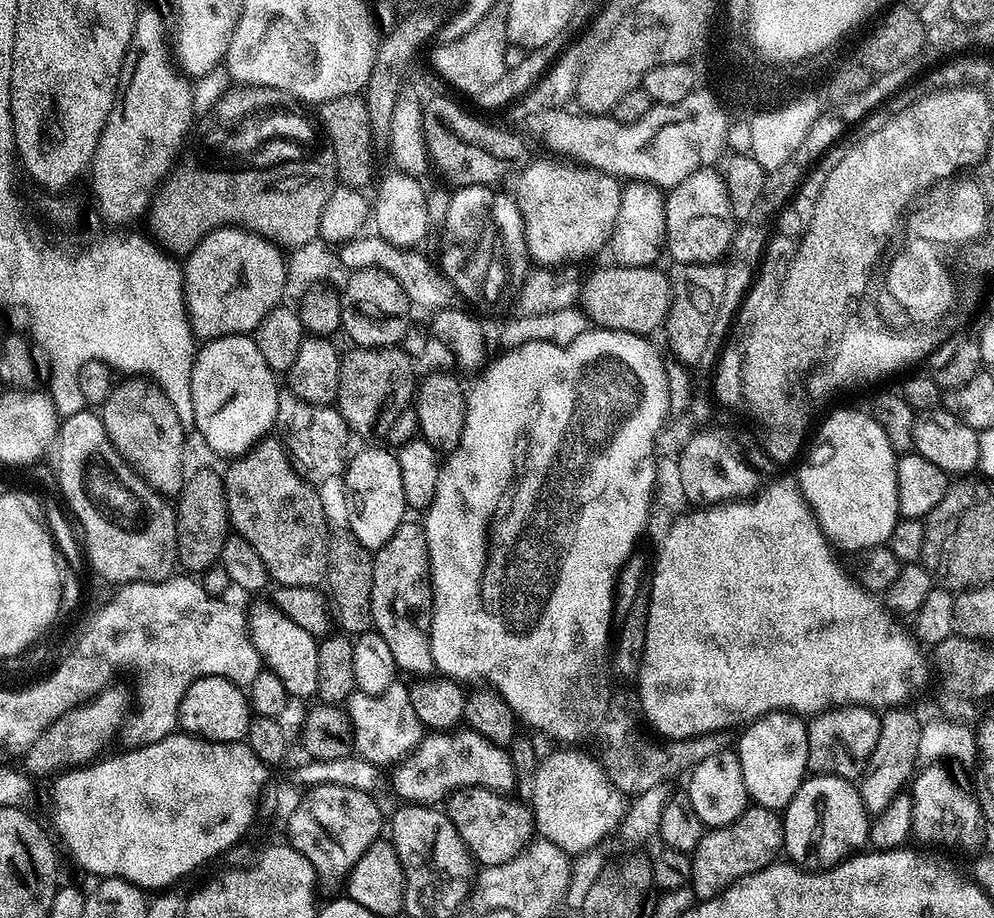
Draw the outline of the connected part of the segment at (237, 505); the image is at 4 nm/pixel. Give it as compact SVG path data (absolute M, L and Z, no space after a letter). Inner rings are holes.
M276 438L261 440L229 464L223 478L228 492L228 518L235 535L246 538L258 550L269 577L277 585L323 585L328 578L330 531L317 485L297 474L284 445Z

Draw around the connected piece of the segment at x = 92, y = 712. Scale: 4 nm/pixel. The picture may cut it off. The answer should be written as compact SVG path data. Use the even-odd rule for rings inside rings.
M109 686L87 704L71 708L62 714L49 728L42 730L32 745L22 753L23 771L29 777L55 777L61 772L79 768L95 761L98 753L123 727L130 712L130 692L124 688Z

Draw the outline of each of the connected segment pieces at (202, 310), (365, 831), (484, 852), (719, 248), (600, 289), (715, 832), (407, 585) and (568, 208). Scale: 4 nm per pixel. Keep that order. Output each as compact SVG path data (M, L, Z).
M219 228L189 252L182 264L184 274L184 305L192 335L201 341L217 340L223 336L242 336L255 333L256 327L285 299L284 283L288 266L286 256L271 240L255 236L245 228Z
M317 784L309 787L308 792L296 804L296 809L288 816L287 843L299 850L303 856L314 866L316 879L321 885L328 888L336 888L347 881L352 867L366 854L366 850L376 840L381 839L383 830L386 828L386 816L380 813L376 805L375 795L372 792L359 792L353 788L347 788L341 784Z
M459 788L446 801L448 817L454 822L458 834L466 842L475 863L480 866L498 866L510 862L534 836L532 810L527 803L511 800L511 795L490 788Z
M715 167L699 168L672 188L665 197L664 213L666 252L675 263L717 263L729 251L733 208L723 175Z
M611 266L600 268L588 276L588 281L579 285L578 304L584 315L597 328L609 328L611 332L633 332L639 336L648 336L659 329L668 319L668 307L672 301L672 291L668 285L667 275L659 272L659 267L630 268L627 266Z
M749 806L734 822L705 831L704 837L691 852L692 893L697 901L714 898L736 880L777 863L779 856L776 855L783 852L784 821L781 813L774 808Z
M412 518L405 519L404 523L398 526L398 530L394 530L390 542L375 549L372 565L374 566L374 590L370 590L370 610L373 629L383 638L386 646L390 646L390 654L394 654L394 662L401 673L431 673L434 665L430 654L428 631L432 625L432 571L423 523L416 521L415 524Z
M556 158L547 159L533 159L528 167L519 173L520 185L516 192L514 191L514 199L524 223L524 237L531 263L548 270L560 270L563 264L576 264L603 248L605 251L618 218L622 184L609 172L599 172L596 168L577 166L572 162L561 162Z

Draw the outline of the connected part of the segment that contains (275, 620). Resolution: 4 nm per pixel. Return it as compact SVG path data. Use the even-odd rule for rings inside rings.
M260 600L252 609L247 609L248 633L258 650L263 667L278 674L282 686L286 686L289 697L316 696L318 686L318 650L317 637L311 636L302 626L290 622L286 614L275 603Z

